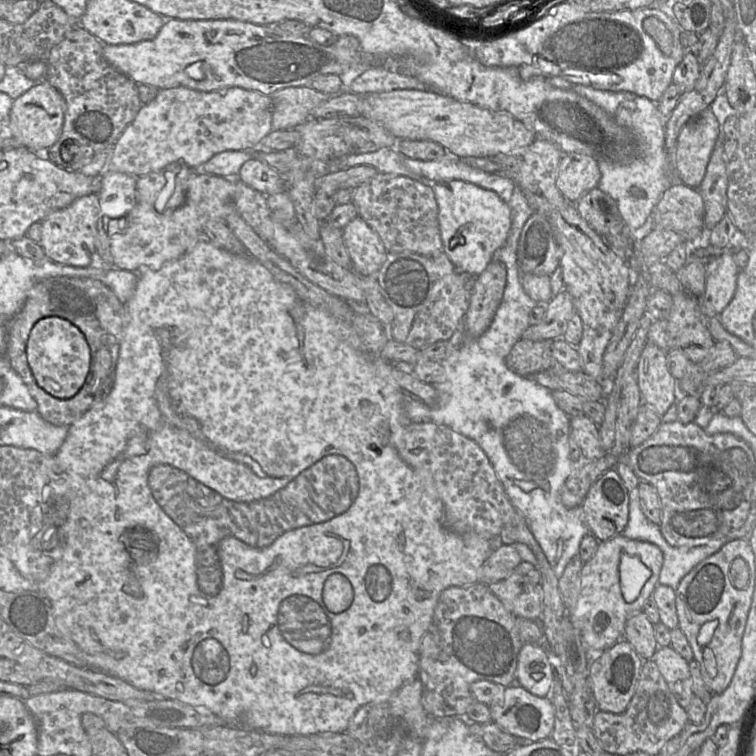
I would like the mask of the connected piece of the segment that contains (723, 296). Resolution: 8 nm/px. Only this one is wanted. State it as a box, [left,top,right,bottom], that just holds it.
[698,253,739,317]

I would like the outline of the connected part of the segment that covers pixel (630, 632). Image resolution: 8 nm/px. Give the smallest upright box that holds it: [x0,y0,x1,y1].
[624,611,658,660]

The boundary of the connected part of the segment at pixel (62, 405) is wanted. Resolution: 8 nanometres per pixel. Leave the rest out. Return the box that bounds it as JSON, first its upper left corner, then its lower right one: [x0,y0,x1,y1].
[6,276,127,426]

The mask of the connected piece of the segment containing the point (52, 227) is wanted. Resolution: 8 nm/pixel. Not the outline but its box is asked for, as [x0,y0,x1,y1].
[38,194,100,267]

